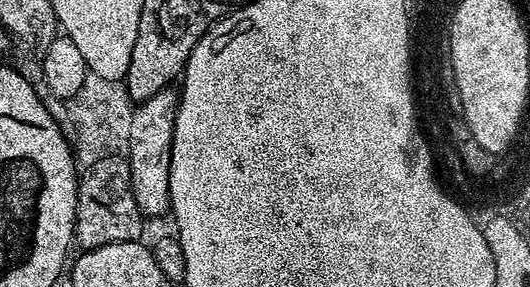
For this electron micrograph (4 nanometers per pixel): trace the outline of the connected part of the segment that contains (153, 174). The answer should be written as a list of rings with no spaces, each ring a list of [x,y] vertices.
[[[175,89],[161,90],[155,96],[139,103],[132,116],[129,152],[126,159],[132,176],[133,195],[136,196],[137,206],[147,217],[158,216],[169,211],[171,144],[174,139],[178,100],[179,95]]]

